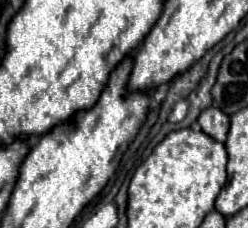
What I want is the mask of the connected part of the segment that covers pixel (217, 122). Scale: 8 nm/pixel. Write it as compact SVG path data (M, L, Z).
M206 108L200 118L198 118L200 128L212 136L218 142L224 142L228 136L228 124L230 124L230 116L218 108Z

